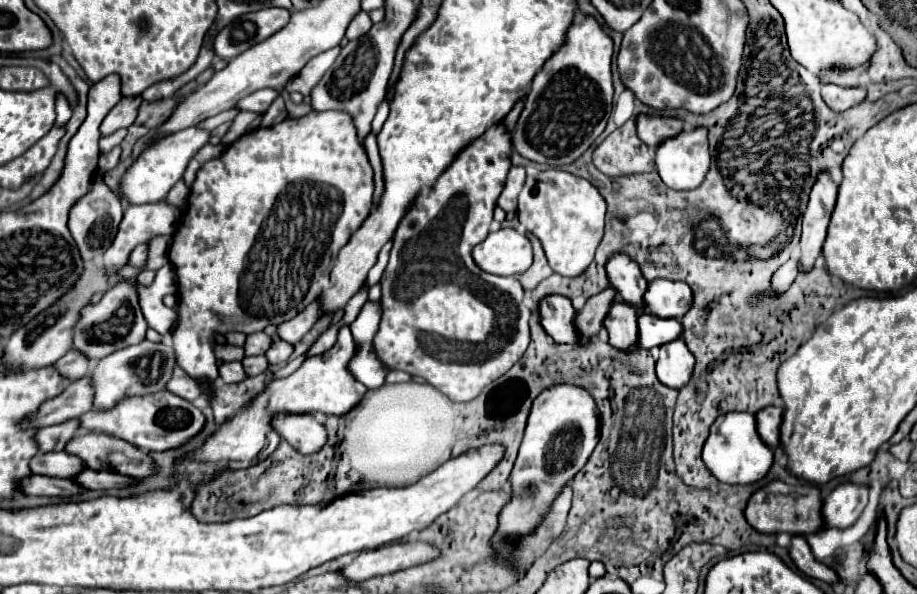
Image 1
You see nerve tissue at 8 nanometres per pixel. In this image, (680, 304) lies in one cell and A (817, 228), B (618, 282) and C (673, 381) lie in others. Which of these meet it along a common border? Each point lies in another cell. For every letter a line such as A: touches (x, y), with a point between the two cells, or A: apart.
A: apart
B: touches (642, 298)
C: apart

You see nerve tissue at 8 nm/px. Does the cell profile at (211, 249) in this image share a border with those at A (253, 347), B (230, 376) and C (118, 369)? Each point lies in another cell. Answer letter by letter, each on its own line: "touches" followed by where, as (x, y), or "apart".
A: touches (254, 331)
B: touches (217, 372)
C: touches (173, 349)

